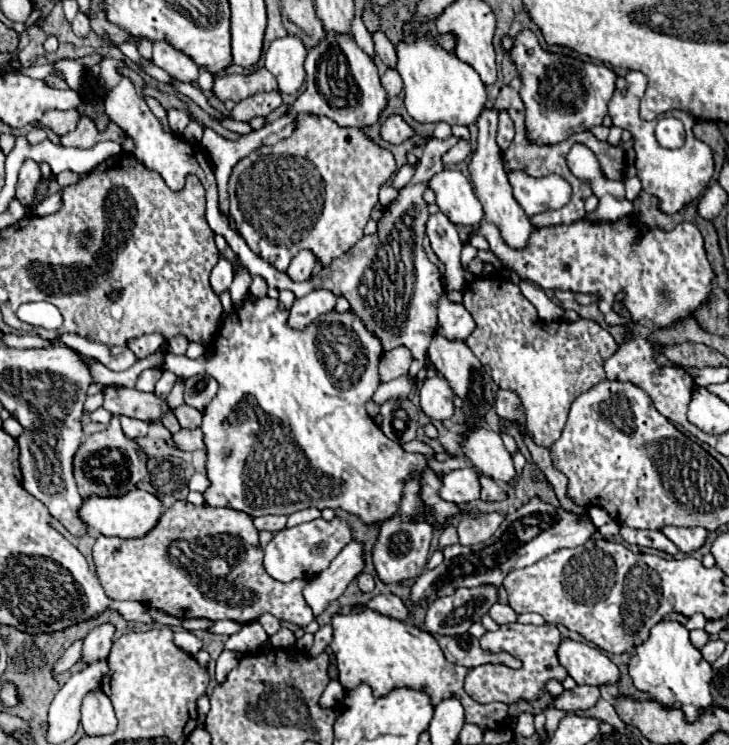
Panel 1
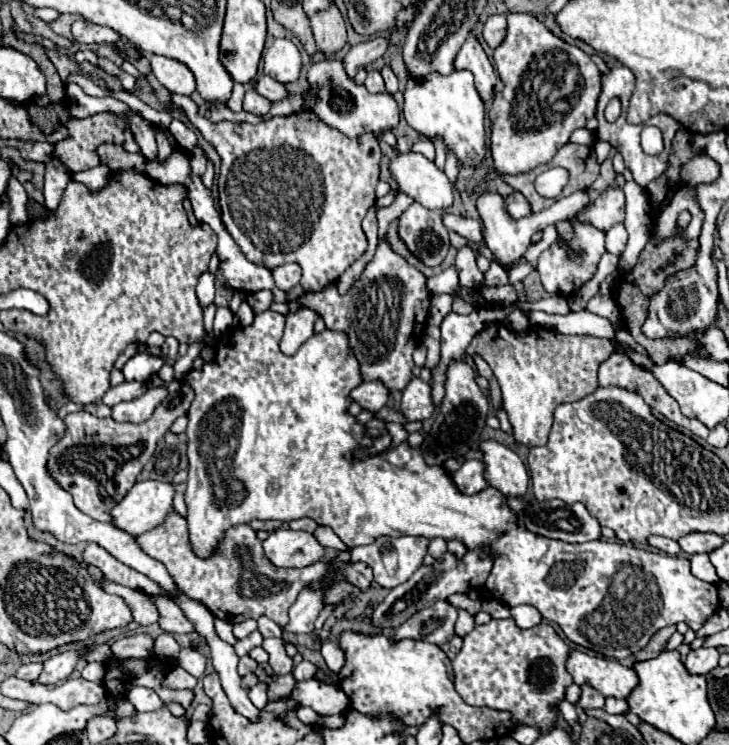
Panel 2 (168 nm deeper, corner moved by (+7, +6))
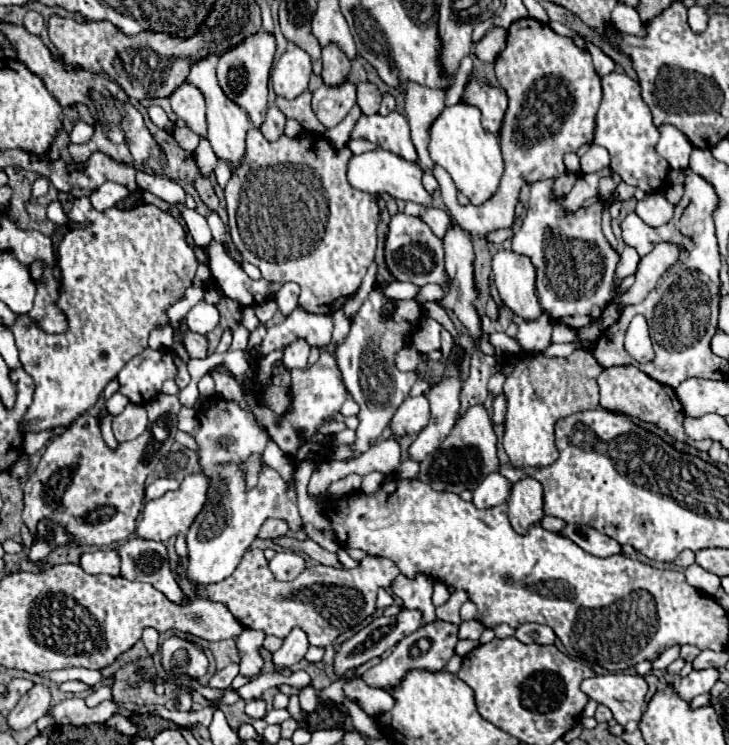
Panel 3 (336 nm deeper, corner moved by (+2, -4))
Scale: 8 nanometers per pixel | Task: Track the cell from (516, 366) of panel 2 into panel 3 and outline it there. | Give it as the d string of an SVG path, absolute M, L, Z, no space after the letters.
M579 349L567 357L545 357L543 353L511 355L503 363L513 367L503 383L507 399L503 447L515 467L551 465L559 455L553 437L555 423L577 411L599 407L597 377L603 373L603 367L593 353Z

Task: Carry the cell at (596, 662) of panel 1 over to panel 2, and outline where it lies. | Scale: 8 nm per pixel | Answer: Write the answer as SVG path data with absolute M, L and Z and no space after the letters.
M572 651L566 663L576 685L590 685L604 697L626 699L638 685L636 671L620 665L614 659L590 657L582 651Z

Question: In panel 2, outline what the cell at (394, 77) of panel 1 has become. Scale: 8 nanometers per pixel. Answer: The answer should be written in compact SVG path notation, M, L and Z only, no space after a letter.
M368 69L368 77L364 81L364 87L370 91L370 93L382 93L384 91L384 81L382 81L382 75L374 69Z

